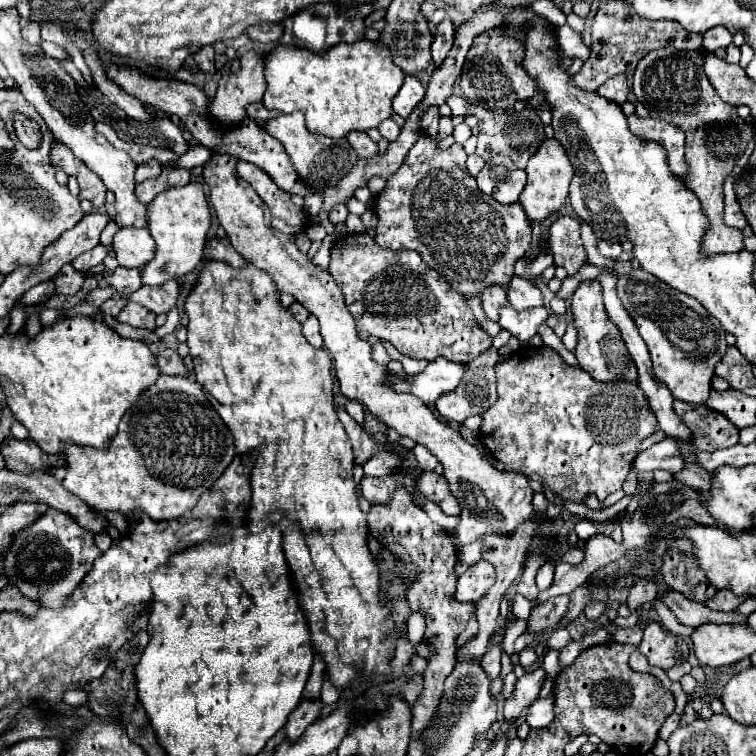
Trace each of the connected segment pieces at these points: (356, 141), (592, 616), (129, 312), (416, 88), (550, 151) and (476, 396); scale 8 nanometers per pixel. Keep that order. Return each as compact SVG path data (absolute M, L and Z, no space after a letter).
M353 132L353 134L347 134L347 140L359 158L371 158L377 154L377 144L367 134L355 134Z
M589 602L587 608L585 608L585 616L587 620L597 620L603 612L605 612L605 602Z
M129 302L121 310L121 314L117 316L117 320L125 322L129 326L135 326L135 328L147 328L147 330L155 328L155 314L151 310L147 310L145 306L133 304L133 302Z
M405 76L401 90L393 98L393 112L407 120L409 114L415 110L415 106L423 100L423 96L425 96L425 88L421 86L421 82L417 82L417 78L413 76Z
M547 138L539 146L537 154L533 154L533 158L529 158L525 172L527 172L527 184L525 184L525 190L521 192L519 204L523 206L529 220L541 222L547 216L561 210L561 206L567 202L569 182L573 178L573 168L569 166L569 158L567 158L565 150L561 150L561 144L557 142L557 138Z
M469 368L461 386L453 394L441 396L435 406L443 420L455 420L463 424L465 418L483 414L497 402L495 370L493 368Z

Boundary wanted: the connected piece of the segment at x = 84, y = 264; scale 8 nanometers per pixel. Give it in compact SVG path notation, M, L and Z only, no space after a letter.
M95 246L93 250L89 250L89 252L83 252L81 256L77 256L75 260L73 260L73 268L77 270L77 272L85 272L85 270L89 270L89 268L93 268L93 266L97 266L97 264L101 264L103 262L103 258L107 256L107 252L109 252L109 248L105 248L105 246Z

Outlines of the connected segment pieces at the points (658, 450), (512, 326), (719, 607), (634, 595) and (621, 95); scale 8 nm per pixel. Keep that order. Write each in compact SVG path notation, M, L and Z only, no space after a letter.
M663 438L647 450L641 450L633 462L633 470L637 474L653 472L653 470L681 470L681 454L677 454L677 446L673 446L673 438Z
M505 306L505 310L501 310L501 318L499 324L501 328L509 330L513 336L517 336L521 340L521 344L527 344L527 340L537 334L537 328L549 318L549 310L545 306L539 306L537 310L513 310L511 306Z
M717 590L717 594L713 598L709 598L709 602L705 602L711 610L717 610L717 612L731 612L735 610L745 598L729 592L729 590Z
M641 578L633 584L631 592L629 592L629 598L627 598L627 606L631 608L631 616L621 620L619 626L635 626L637 624L637 608L645 602L651 602L655 600L657 596L657 584L653 578Z
M617 74L613 78L609 78L605 84L601 84L595 90L601 98L615 102L615 104L623 104L627 100L627 78L625 74Z

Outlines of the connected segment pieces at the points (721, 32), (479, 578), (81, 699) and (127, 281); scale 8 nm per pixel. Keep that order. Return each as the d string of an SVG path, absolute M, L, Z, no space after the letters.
M711 28L711 36L707 34L703 38L703 48L709 52L715 52L717 48L727 48L733 42L733 34L727 28Z
M477 562L459 578L457 596L461 596L461 602L479 602L493 584L495 568L489 562Z
M69 690L63 694L63 702L69 706L83 706L83 704L87 704L87 692Z
M115 268L115 270L105 270L103 272L103 278L117 290L117 292L123 292L123 294L131 294L135 290L139 290L143 286L139 274L137 274L137 268Z

